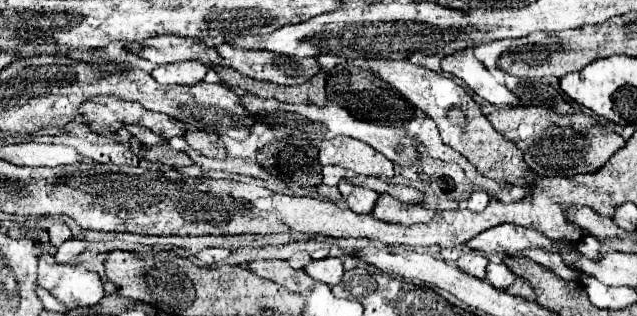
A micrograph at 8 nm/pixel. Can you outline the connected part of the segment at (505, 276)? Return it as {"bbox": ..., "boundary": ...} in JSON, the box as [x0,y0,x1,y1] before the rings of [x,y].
{"bbox":[485,262,515,290],"boundary":[[[489,262],[487,264],[487,278],[485,278],[493,288],[497,290],[505,290],[509,284],[513,284],[515,274],[505,266],[505,264],[497,264],[497,262]]]}

